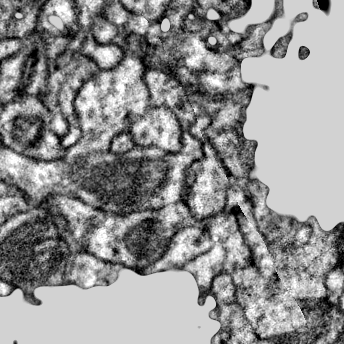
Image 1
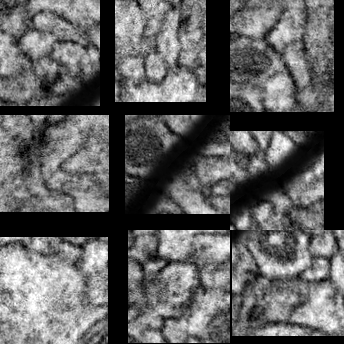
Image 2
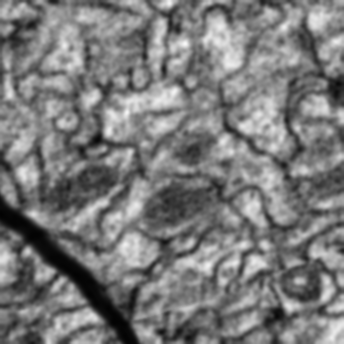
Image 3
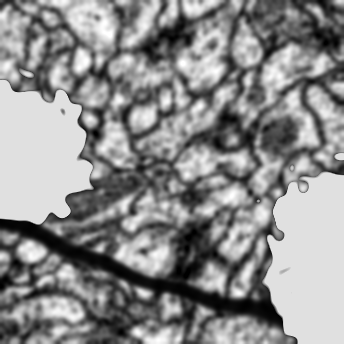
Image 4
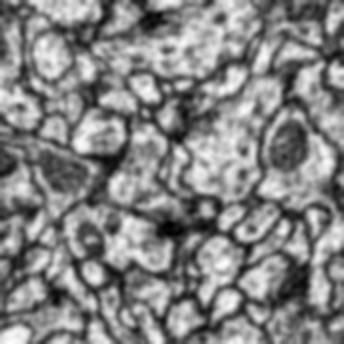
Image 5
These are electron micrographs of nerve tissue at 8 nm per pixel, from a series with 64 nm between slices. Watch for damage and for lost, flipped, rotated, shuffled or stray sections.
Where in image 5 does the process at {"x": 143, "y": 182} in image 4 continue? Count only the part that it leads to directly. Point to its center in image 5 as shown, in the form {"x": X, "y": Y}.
{"x": 62, "y": 180}

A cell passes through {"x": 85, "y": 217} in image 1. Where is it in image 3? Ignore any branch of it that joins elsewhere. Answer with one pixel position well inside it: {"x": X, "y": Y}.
{"x": 249, "y": 203}

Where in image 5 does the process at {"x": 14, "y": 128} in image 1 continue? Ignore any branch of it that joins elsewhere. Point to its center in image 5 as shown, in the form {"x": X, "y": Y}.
{"x": 262, "y": 283}

